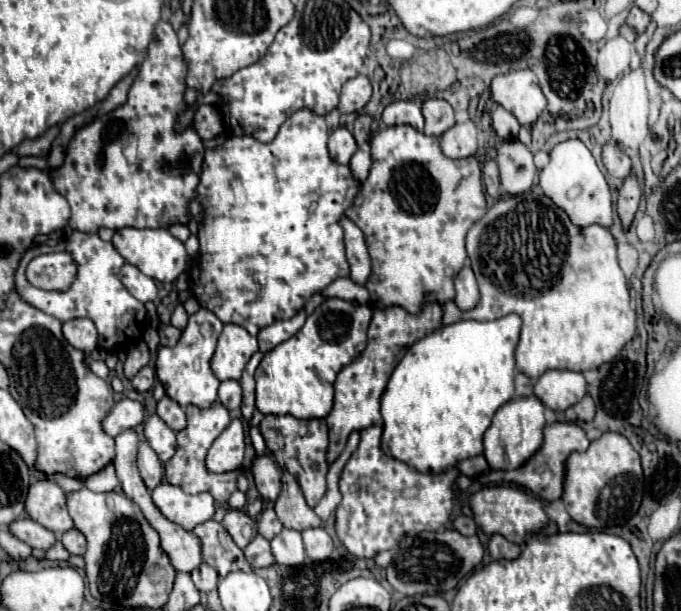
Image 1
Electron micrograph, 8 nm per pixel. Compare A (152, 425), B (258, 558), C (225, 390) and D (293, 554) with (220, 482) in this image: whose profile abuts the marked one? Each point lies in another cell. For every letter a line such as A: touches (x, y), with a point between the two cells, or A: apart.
A: touches (175, 450)
B: apart
C: touches (225, 406)
D: apart

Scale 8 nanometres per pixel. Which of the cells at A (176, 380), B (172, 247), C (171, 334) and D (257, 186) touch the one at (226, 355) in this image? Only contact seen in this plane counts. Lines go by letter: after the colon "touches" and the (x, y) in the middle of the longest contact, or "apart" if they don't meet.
A: touches (213, 354)
B: apart
C: apart
D: touches (242, 327)

